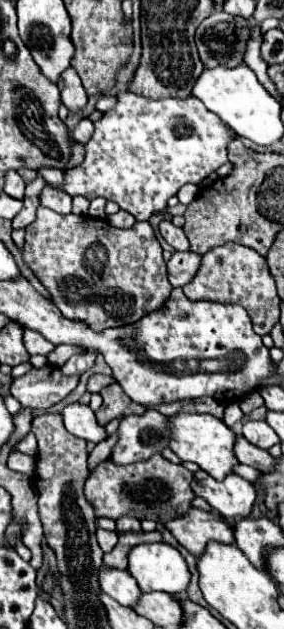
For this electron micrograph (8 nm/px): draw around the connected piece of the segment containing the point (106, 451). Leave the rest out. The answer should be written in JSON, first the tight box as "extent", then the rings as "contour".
{"extent":[88,435,117,472],"contour":[[[111,435],[107,439],[98,443],[88,456],[88,468],[91,472],[99,463],[109,458],[111,449],[117,442],[117,435]]]}

